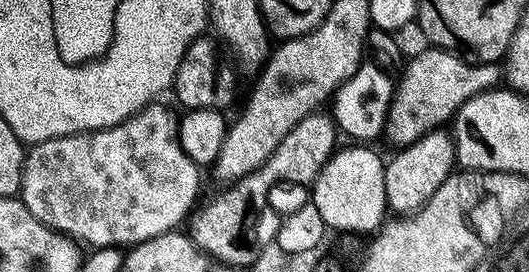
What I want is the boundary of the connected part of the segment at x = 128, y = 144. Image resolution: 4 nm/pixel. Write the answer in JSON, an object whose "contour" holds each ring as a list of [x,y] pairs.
{"contour":[[[163,103],[149,104],[140,113],[133,114],[128,121],[123,121],[121,124],[108,129],[96,128],[94,133],[75,133],[72,137],[54,137],[48,141],[38,141],[36,145],[30,146],[23,159],[23,174],[18,191],[18,196],[25,203],[25,207],[29,207],[29,211],[41,223],[45,223],[51,229],[56,229],[57,232],[63,233],[76,243],[82,243],[84,246],[87,244],[88,247],[95,249],[107,246],[130,247],[141,244],[145,240],[153,239],[154,236],[159,236],[162,233],[178,230],[182,226],[182,221],[188,220],[189,214],[196,204],[195,196],[199,193],[201,169],[200,166],[193,163],[193,159],[189,159],[189,155],[185,155],[185,151],[181,151],[177,113],[159,104]]]}

